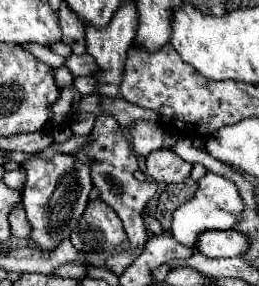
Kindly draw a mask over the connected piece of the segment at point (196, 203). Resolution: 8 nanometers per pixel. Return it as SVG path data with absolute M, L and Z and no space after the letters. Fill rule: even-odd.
M207 171L199 179L199 189L197 189L195 197L191 201L183 203L173 213L171 233L179 243L183 243L187 247L195 247L195 241L203 231L207 231L207 229L231 229L241 219L241 211L243 211L243 201L239 197L237 185L223 175Z

